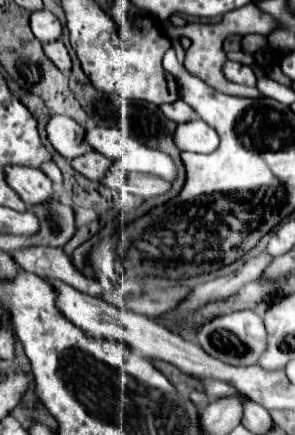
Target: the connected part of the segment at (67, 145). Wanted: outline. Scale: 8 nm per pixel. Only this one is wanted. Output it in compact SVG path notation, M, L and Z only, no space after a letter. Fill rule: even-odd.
M51 116L47 124L47 136L53 148L67 160L73 160L93 150L85 140L83 126L79 126L75 120L67 116Z

